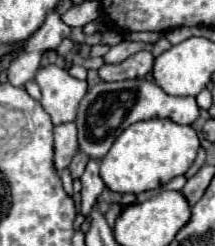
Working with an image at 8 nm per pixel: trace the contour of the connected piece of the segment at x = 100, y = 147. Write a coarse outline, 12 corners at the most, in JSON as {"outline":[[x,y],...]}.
{"outline":[[151,79],[99,81],[77,111],[79,151],[101,161],[129,125],[191,125],[195,97]]}

